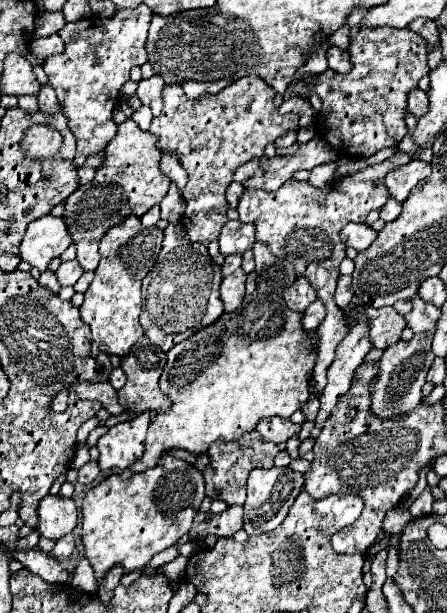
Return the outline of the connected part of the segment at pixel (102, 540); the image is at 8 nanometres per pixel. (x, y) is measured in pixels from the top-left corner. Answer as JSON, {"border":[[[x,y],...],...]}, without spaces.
{"border":[[[163,454],[155,468],[133,474],[131,480],[107,476],[83,500],[83,546],[95,578],[99,580],[115,564],[121,564],[125,572],[143,570],[155,554],[175,546],[189,532],[203,498],[203,474],[171,454]]]}

